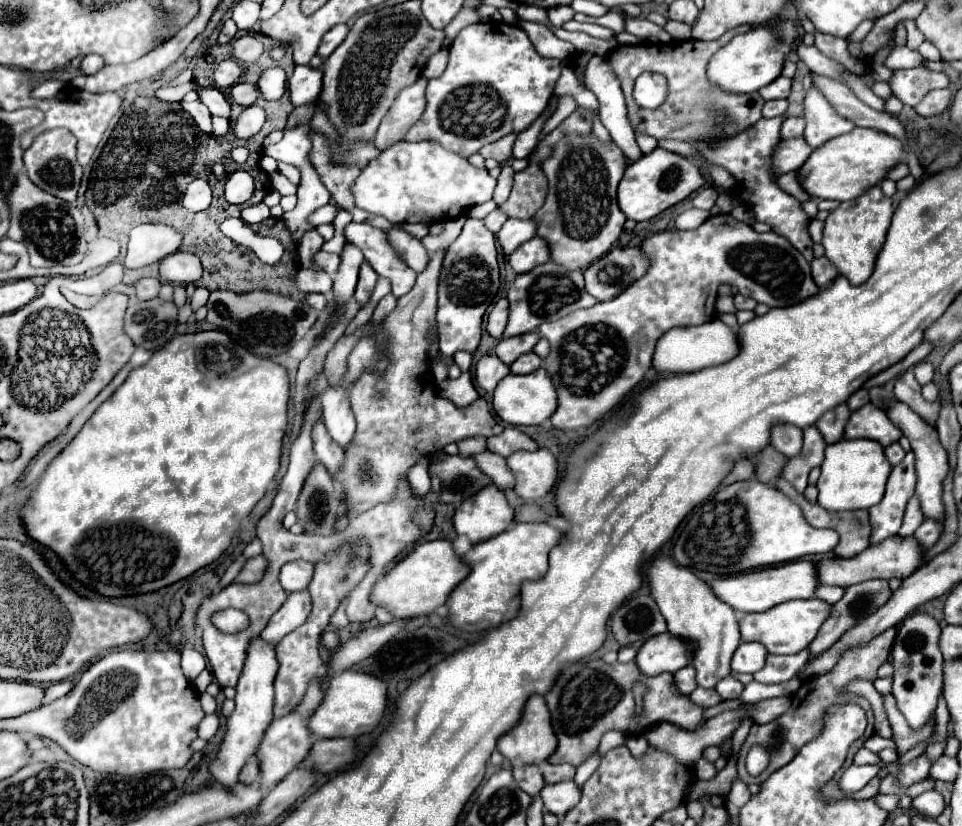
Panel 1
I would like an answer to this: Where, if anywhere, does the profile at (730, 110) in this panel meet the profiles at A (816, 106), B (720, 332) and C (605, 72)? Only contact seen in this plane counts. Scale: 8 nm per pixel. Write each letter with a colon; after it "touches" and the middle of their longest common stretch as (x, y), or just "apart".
A: apart
B: apart
C: touches (622, 93)

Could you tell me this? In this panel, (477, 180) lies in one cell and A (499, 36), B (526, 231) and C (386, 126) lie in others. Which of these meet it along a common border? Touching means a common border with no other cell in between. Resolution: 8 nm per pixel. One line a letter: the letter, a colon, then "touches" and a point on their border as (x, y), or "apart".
A: touches (440, 143)
B: apart
C: touches (392, 145)

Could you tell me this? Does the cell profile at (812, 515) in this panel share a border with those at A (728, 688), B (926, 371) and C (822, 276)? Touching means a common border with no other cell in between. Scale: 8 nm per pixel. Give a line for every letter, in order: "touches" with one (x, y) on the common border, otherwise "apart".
A: apart
B: apart
C: apart

